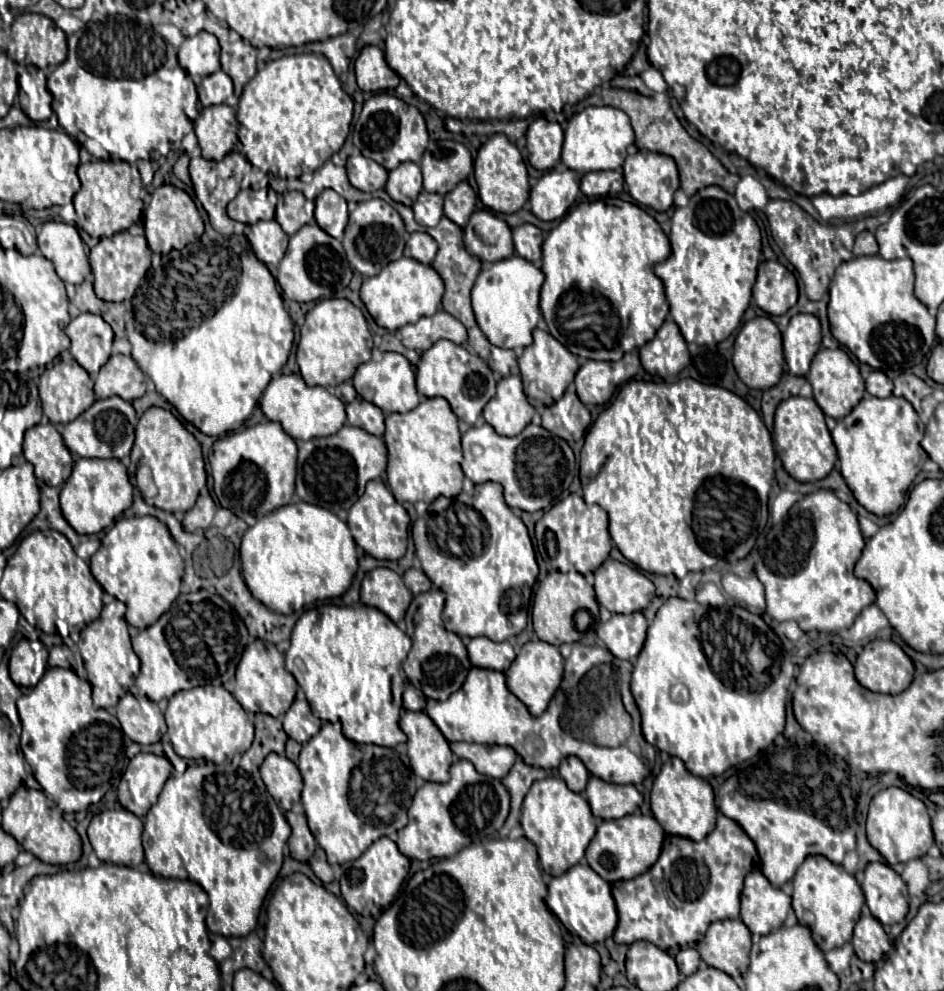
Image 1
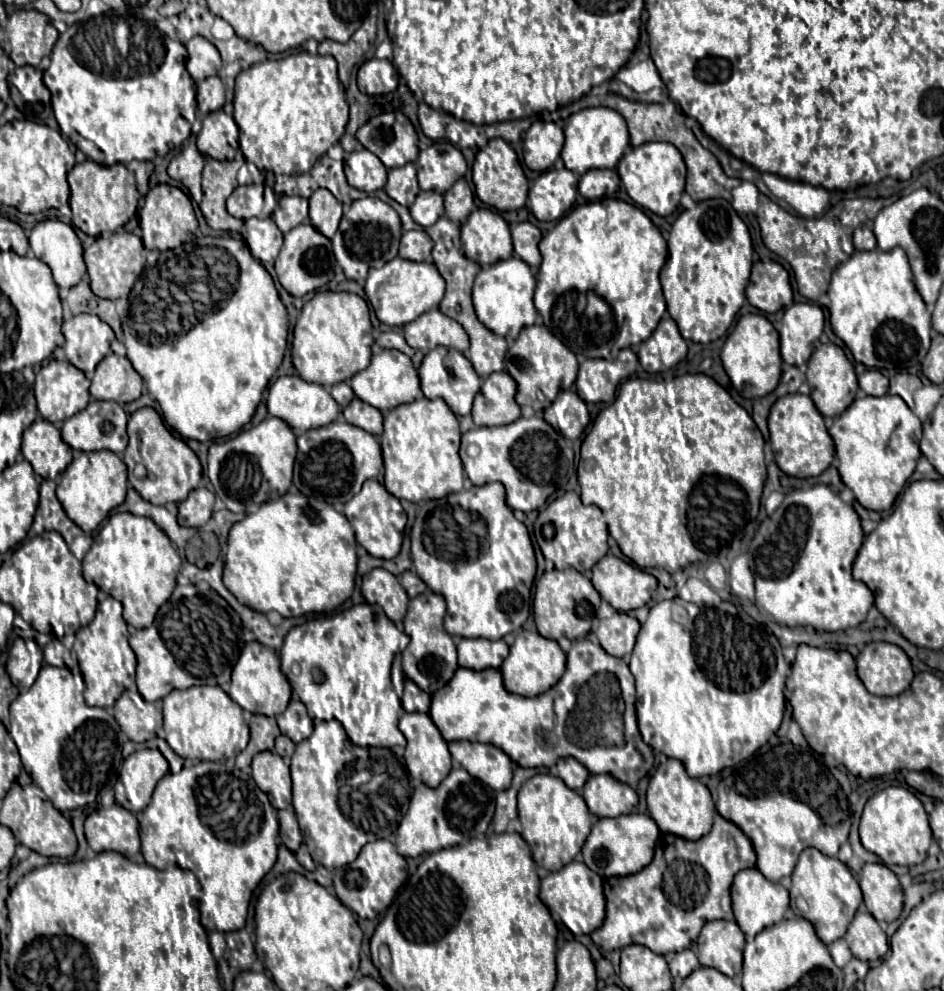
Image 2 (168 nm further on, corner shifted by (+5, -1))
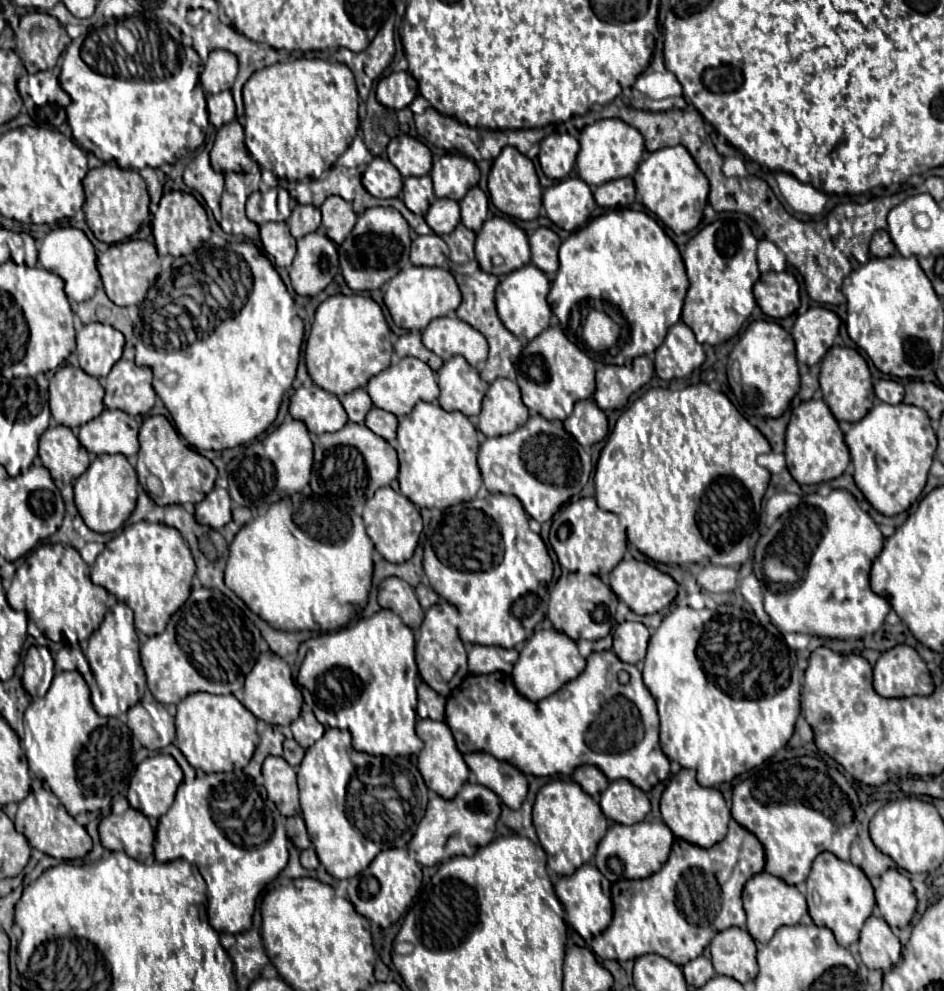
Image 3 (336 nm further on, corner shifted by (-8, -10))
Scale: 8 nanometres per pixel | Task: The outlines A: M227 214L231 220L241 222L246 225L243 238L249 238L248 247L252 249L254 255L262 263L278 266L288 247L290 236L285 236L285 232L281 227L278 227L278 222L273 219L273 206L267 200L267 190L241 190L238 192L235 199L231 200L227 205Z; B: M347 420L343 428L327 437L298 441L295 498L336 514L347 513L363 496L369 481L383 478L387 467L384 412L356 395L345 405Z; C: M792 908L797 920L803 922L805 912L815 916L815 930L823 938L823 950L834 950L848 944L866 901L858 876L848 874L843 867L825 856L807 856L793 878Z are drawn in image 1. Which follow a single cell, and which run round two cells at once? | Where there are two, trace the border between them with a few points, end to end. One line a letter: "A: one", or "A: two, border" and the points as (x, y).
A: two, border (273, 220), (260, 220), (246, 225)
B: two, border (346, 423), (350, 423), (372, 435), (382, 438)
C: one

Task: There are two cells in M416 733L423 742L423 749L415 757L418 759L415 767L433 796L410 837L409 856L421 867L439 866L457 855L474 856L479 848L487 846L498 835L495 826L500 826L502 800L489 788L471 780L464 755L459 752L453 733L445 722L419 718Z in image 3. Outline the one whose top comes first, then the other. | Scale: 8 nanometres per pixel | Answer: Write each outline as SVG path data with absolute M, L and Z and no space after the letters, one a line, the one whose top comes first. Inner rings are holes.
M419 718L416 721L416 733L417 737L423 742L423 749L415 757L415 760L418 759L418 763L415 763L416 769L420 772L431 794L450 800L472 778L469 768L466 766L464 755L461 755L455 739L453 739L451 729L445 722L435 722L435 720L430 720L430 718Z
M468 780L450 800L433 794L408 842L409 856L421 867L439 866L457 855L474 856L479 848L487 846L498 835L495 826L500 826L501 805L497 794L473 780Z

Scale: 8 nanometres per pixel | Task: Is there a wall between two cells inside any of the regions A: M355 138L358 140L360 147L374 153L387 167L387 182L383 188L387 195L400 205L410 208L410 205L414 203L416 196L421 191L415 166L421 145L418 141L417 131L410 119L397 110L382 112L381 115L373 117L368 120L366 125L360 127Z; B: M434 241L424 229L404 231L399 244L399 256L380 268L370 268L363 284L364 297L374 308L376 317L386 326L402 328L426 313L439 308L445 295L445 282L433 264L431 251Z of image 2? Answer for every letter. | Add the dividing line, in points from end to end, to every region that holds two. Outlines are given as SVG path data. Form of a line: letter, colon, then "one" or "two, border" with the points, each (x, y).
A: two, border (414, 164), (407, 162), (387, 170)
B: two, border (398, 256), (409, 260), (432, 262)

